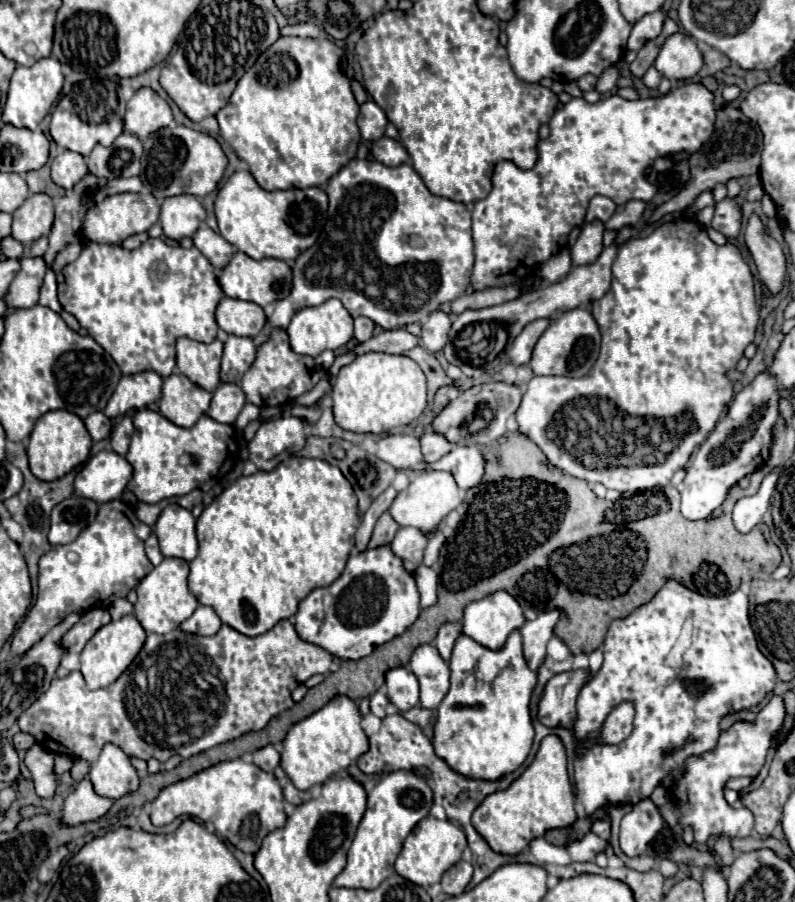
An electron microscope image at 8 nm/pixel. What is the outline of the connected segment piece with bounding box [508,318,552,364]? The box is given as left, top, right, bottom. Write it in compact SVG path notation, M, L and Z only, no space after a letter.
M538 318L534 322L530 322L520 332L520 336L508 348L508 356L514 364L528 364L528 360L532 358L532 350L536 346L536 340L542 336L542 332L548 328L550 322L552 322L552 318Z

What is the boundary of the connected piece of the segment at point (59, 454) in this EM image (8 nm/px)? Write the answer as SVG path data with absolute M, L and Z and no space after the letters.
M68 410L46 412L44 416L40 416L40 420L36 420L36 426L34 426L28 446L26 446L30 470L38 480L44 480L44 482L58 480L88 460L90 446L92 446L92 438L84 426L84 422L76 414L72 414Z

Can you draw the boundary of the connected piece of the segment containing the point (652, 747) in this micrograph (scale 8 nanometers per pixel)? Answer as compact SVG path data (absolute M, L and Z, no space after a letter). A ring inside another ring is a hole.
M668 580L646 606L636 608L630 616L610 624L600 650L604 652L604 664L578 696L574 736L596 738L598 718L604 718L610 708L622 700L634 702L636 718L634 730L624 742L616 746L594 746L586 750L582 758L574 760L575 799L581 800L587 816L612 804L638 804L648 798L672 770L682 770L690 756L712 752L718 744L720 720L726 714L758 706L770 692L774 692L778 678L772 662L758 650L748 616L748 596L742 590L728 596L702 596L676 580ZM690 736L694 742L688 742ZM666 750L676 752L664 756Z

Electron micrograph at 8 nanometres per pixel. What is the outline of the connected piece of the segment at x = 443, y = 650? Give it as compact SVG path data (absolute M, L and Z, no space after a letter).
M444 624L440 630L438 630L438 636L434 640L434 646L438 648L440 656L448 662L450 656L452 656L452 650L454 650L454 644L456 644L456 638L462 634L462 626L460 624Z

